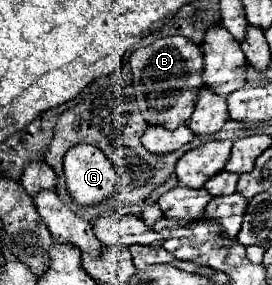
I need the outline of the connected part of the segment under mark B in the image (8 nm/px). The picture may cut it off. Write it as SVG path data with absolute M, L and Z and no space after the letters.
M160 36L150 46L138 48L130 56L132 82L140 112L148 124L162 124L170 130L184 124L194 112L196 90L202 84L202 50L184 36Z

